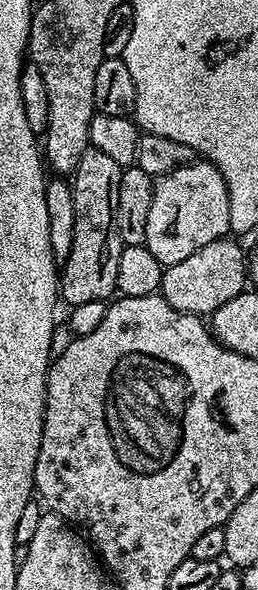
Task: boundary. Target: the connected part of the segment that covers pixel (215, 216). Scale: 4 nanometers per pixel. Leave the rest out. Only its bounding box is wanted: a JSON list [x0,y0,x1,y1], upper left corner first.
[146,160,231,268]

